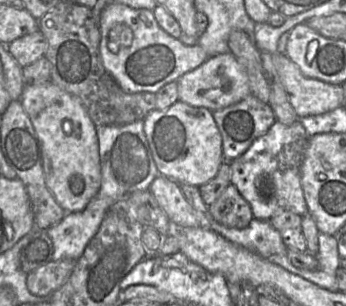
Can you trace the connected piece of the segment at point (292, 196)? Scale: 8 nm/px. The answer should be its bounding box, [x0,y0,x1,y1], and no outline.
[229,119,308,221]

